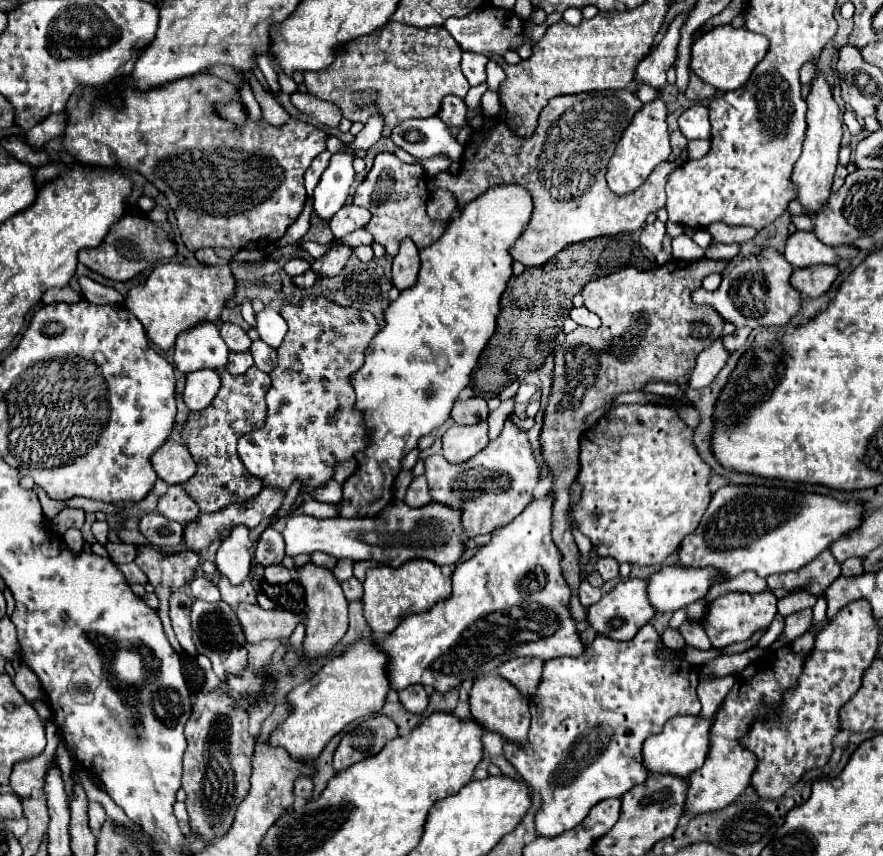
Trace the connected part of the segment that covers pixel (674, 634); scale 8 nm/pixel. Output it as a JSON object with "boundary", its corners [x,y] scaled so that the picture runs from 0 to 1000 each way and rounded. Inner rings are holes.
{"boundary":[[[755,734],[755,736],[751,738],[749,748],[751,748],[751,752],[753,752],[755,757],[762,757],[762,759],[769,759],[769,757],[773,757],[773,755],[776,755],[773,743],[771,743],[771,741],[769,741],[769,736],[764,736],[764,734]]]}

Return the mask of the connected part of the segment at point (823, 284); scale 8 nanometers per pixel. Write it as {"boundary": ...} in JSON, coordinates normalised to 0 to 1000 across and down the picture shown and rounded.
{"boundary":[[[914,311],[912,315],[900,315],[896,322],[896,332],[916,348],[928,348],[939,339],[943,327],[948,325],[950,313],[946,311]]]}

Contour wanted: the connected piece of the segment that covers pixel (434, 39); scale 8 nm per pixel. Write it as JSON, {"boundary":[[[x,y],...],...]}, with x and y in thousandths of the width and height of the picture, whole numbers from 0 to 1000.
{"boundary":[[[441,26],[434,35],[425,35],[422,40],[393,49],[393,54],[384,54],[384,58],[379,63],[379,72],[370,82],[343,84],[343,98],[348,100],[350,110],[382,121],[388,131],[388,138],[393,138],[398,143],[413,145],[418,136],[434,133],[436,136],[436,159],[441,159],[443,152],[461,138],[493,136],[499,126],[502,112],[515,110],[520,114],[527,114],[527,110],[531,105],[531,96],[522,84],[520,51],[511,44],[511,40],[502,30],[468,33],[468,30],[452,28],[452,26]]]}

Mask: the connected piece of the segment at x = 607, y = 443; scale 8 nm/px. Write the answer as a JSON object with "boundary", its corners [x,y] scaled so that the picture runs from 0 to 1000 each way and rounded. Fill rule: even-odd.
{"boundary":[[[701,472],[701,474],[694,474],[683,488],[676,491],[674,498],[669,498],[658,509],[658,533],[656,533],[658,549],[653,556],[653,563],[658,568],[658,579],[656,579],[653,589],[644,593],[644,605],[653,614],[653,619],[658,619],[663,626],[667,626],[672,643],[678,652],[690,650],[690,652],[696,652],[701,659],[712,657],[712,659],[724,659],[724,661],[742,661],[742,659],[749,659],[760,645],[764,645],[769,640],[769,633],[783,619],[787,619],[792,614],[792,607],[794,607],[794,603],[801,596],[803,584],[805,584],[805,575],[801,570],[805,547],[794,537],[783,512],[785,512],[785,500],[780,500],[776,493],[771,493],[767,481],[753,472]]]}

